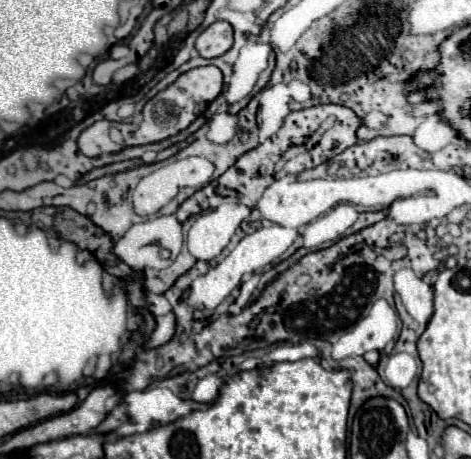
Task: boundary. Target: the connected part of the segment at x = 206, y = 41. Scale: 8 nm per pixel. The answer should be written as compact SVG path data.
M215 22L195 42L195 48L203 58L223 56L233 46L233 26L229 22Z

